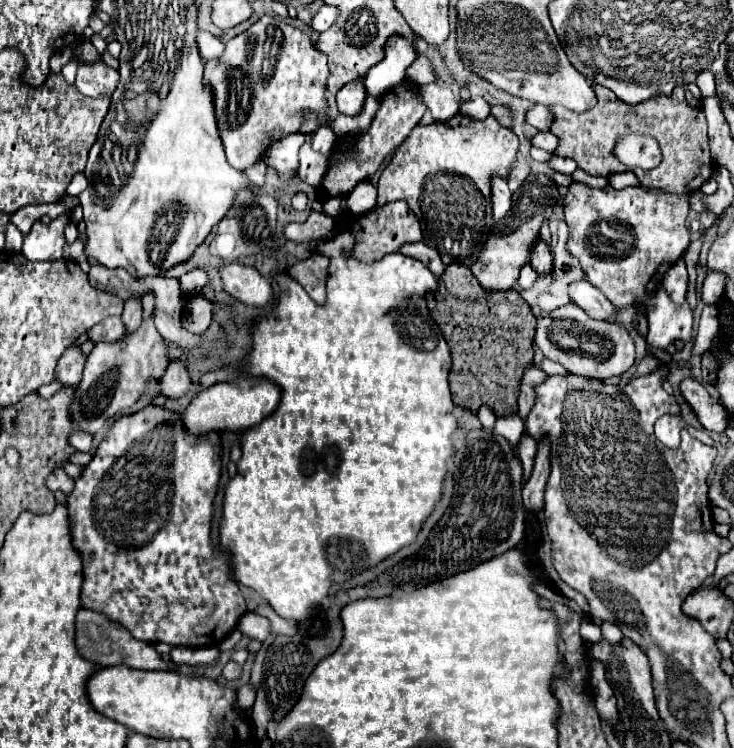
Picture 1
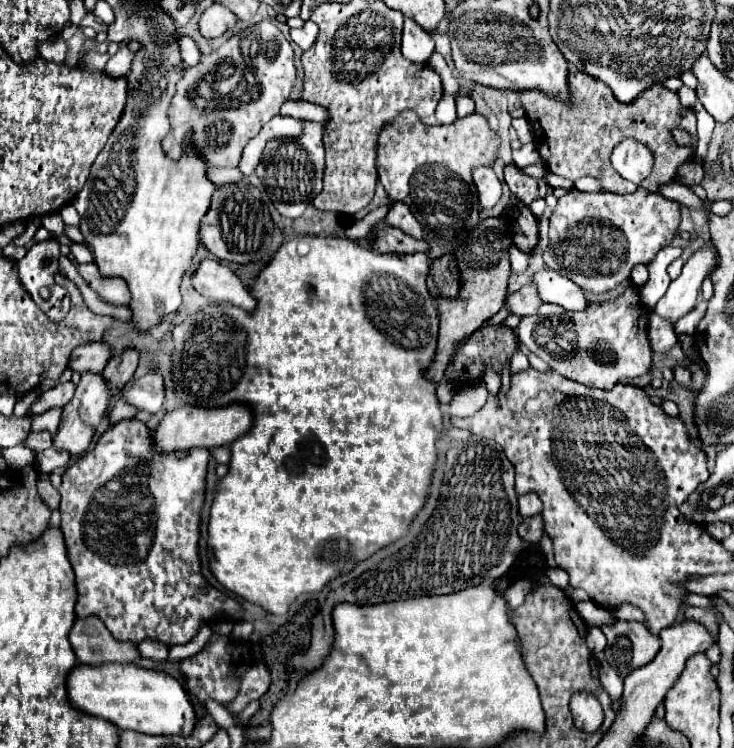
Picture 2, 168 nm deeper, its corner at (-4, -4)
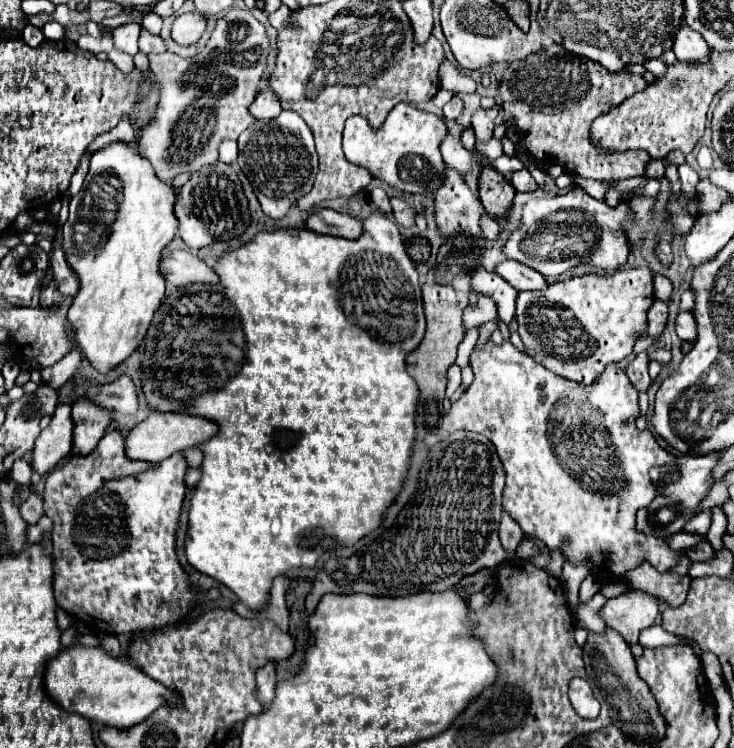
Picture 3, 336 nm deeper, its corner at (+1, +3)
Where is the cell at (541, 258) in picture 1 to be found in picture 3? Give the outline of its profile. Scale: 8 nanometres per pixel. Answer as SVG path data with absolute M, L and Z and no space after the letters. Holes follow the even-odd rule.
M484 167L480 175L480 201L492 219L506 217L512 211L516 189L494 169Z

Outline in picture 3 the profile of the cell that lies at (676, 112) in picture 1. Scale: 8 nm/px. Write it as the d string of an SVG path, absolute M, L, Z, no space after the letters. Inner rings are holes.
M554 43L554 45L548 45L540 53L526 57L524 61L516 61L516 63L508 65L502 73L500 97L504 101L504 121L514 121L518 125L518 131L522 135L526 149L536 159L540 159L546 165L560 165L568 173L602 181L602 179L628 179L628 177L644 175L648 163L652 161L652 157L648 157L648 153L644 153L644 149L642 151L640 149L624 151L624 153L604 153L604 149L596 149L596 145L592 145L592 137L590 137L590 127L596 117L608 113L608 109L614 109L616 105L622 105L622 101L626 101L634 93L644 91L646 87L648 87L648 83L642 75L634 75L628 71L612 75L602 65L598 65L586 57L568 53L562 45ZM604 87L606 87L606 91L610 91L608 105L600 103L600 91L604 91Z

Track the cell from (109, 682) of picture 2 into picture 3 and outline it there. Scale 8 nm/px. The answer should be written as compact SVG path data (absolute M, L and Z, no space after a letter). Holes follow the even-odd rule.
M72 645L62 649L58 657L48 661L44 685L48 695L54 697L62 709L118 729L128 729L140 721L146 721L156 709L164 705L182 703L176 691L170 691L166 685L154 681L132 663L108 655L102 647Z

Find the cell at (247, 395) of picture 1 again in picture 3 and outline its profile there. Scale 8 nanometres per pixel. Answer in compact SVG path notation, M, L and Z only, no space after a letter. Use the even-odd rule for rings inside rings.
M152 411L148 415L148 419L144 419L142 423L138 423L126 437L126 451L130 459L142 459L142 461L150 461L150 463L158 463L164 461L166 457L180 453L188 447L194 445L202 445L204 441L208 441L208 437L214 437L218 433L218 425L216 421L208 421L206 417L194 417L190 413L160 413L160 411Z

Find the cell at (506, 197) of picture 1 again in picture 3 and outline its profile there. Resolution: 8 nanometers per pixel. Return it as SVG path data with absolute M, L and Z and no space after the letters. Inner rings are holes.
M448 135L442 141L440 149L442 149L442 157L444 157L448 167L456 169L462 177L466 177L470 173L470 169L472 169L472 153L458 139Z

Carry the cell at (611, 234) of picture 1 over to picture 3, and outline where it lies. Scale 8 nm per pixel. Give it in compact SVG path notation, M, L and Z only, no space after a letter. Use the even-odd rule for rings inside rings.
M574 187L566 195L554 195L548 199L532 199L524 205L522 227L512 233L508 243L504 245L504 253L508 259L516 259L546 277L558 277L578 265L586 265L596 271L616 271L628 259L628 225L636 223L636 215L628 201L620 201L616 207L610 207L606 201L598 201L582 191L582 187Z

